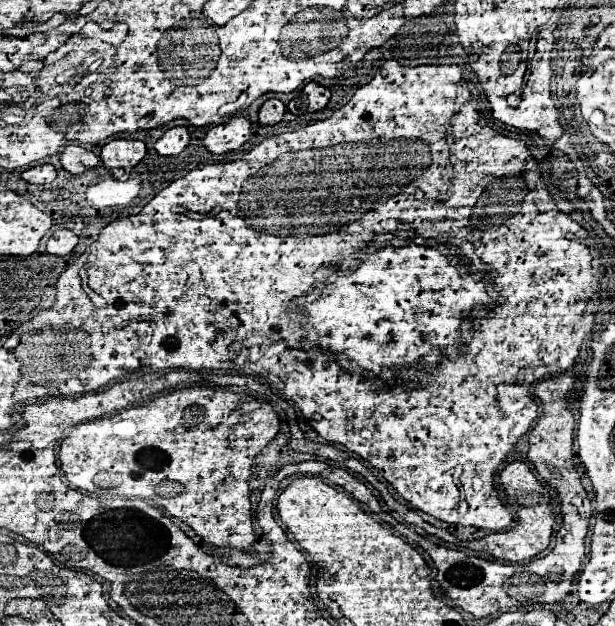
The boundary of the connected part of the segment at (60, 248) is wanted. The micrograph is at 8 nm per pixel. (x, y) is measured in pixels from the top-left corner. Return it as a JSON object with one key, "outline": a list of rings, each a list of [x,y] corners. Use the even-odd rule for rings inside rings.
{"outline":[[[56,230],[46,244],[46,252],[56,254],[56,256],[66,256],[70,254],[78,244],[78,236],[72,230]]]}

